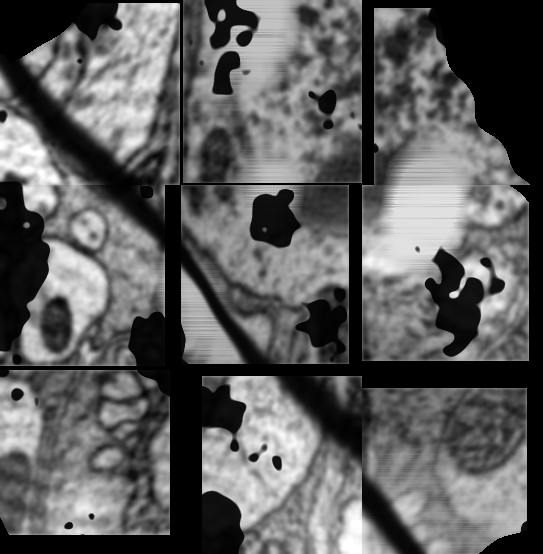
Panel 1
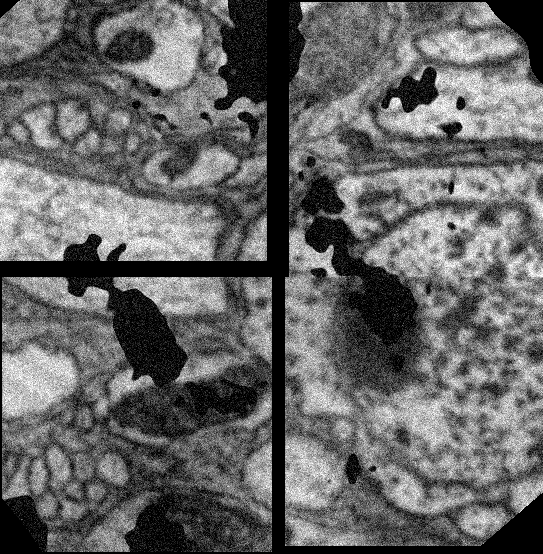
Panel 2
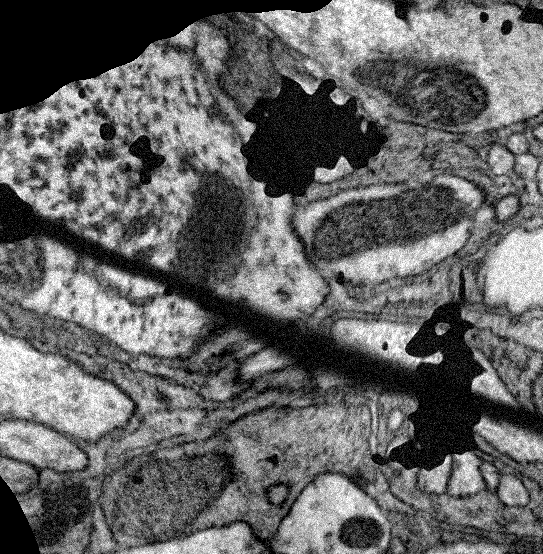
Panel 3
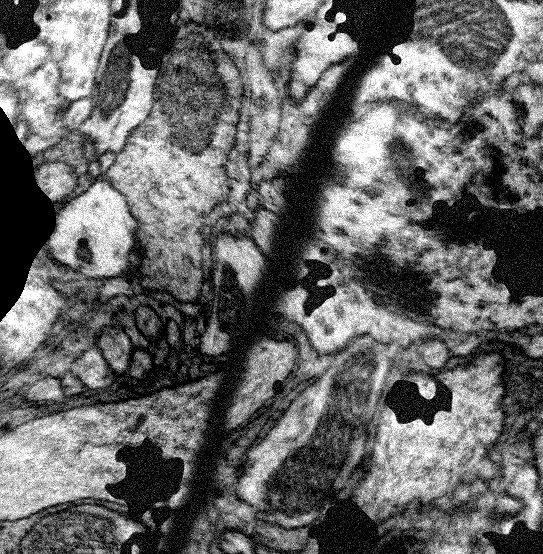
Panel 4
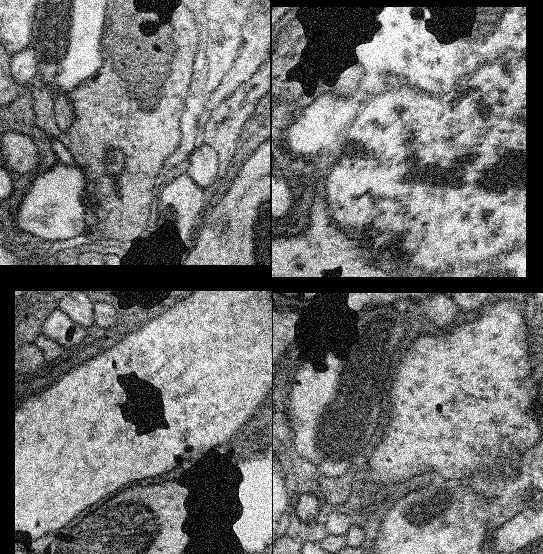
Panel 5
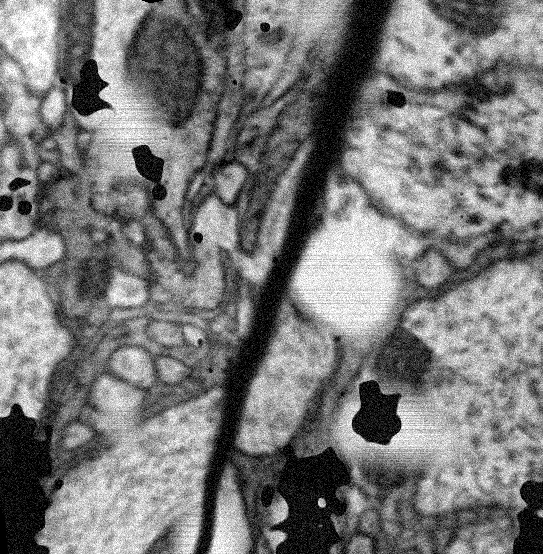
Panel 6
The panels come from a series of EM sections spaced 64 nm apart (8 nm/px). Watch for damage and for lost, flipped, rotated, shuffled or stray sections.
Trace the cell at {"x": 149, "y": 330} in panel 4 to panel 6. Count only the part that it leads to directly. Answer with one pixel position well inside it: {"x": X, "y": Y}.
{"x": 166, "y": 333}

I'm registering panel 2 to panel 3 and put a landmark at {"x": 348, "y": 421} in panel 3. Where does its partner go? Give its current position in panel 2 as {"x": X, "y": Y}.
{"x": 184, "y": 122}

